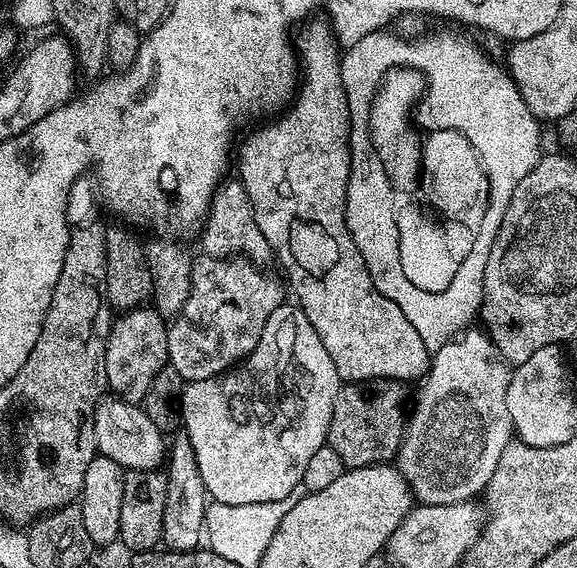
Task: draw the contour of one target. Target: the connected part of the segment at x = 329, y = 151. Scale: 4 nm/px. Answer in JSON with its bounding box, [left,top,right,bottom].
[237,16,432,383]

